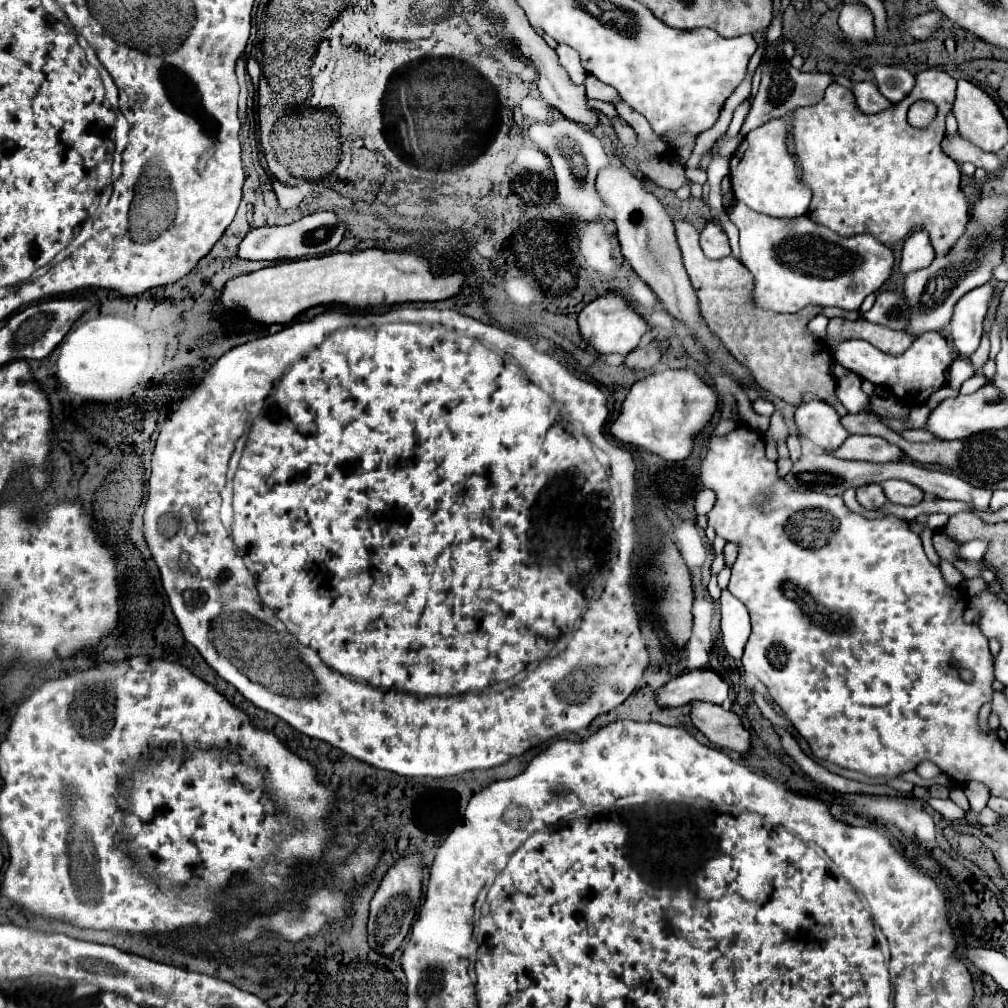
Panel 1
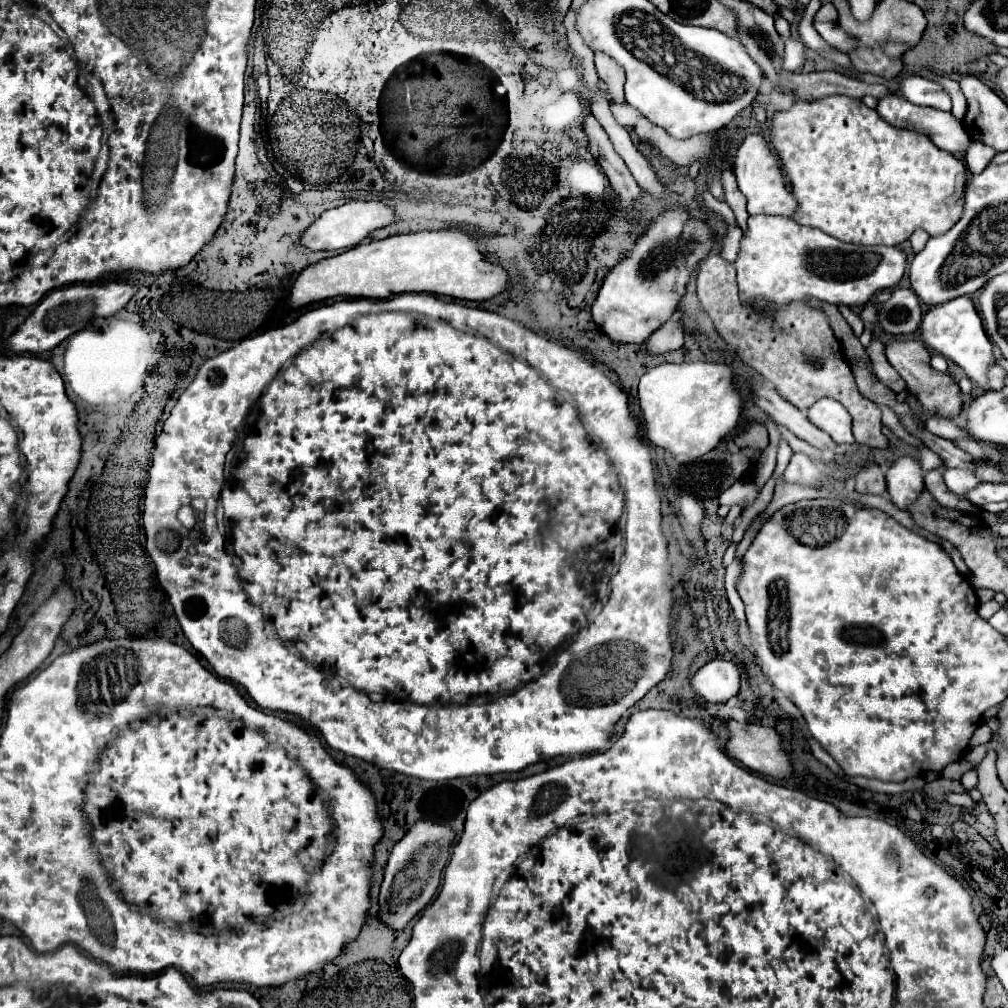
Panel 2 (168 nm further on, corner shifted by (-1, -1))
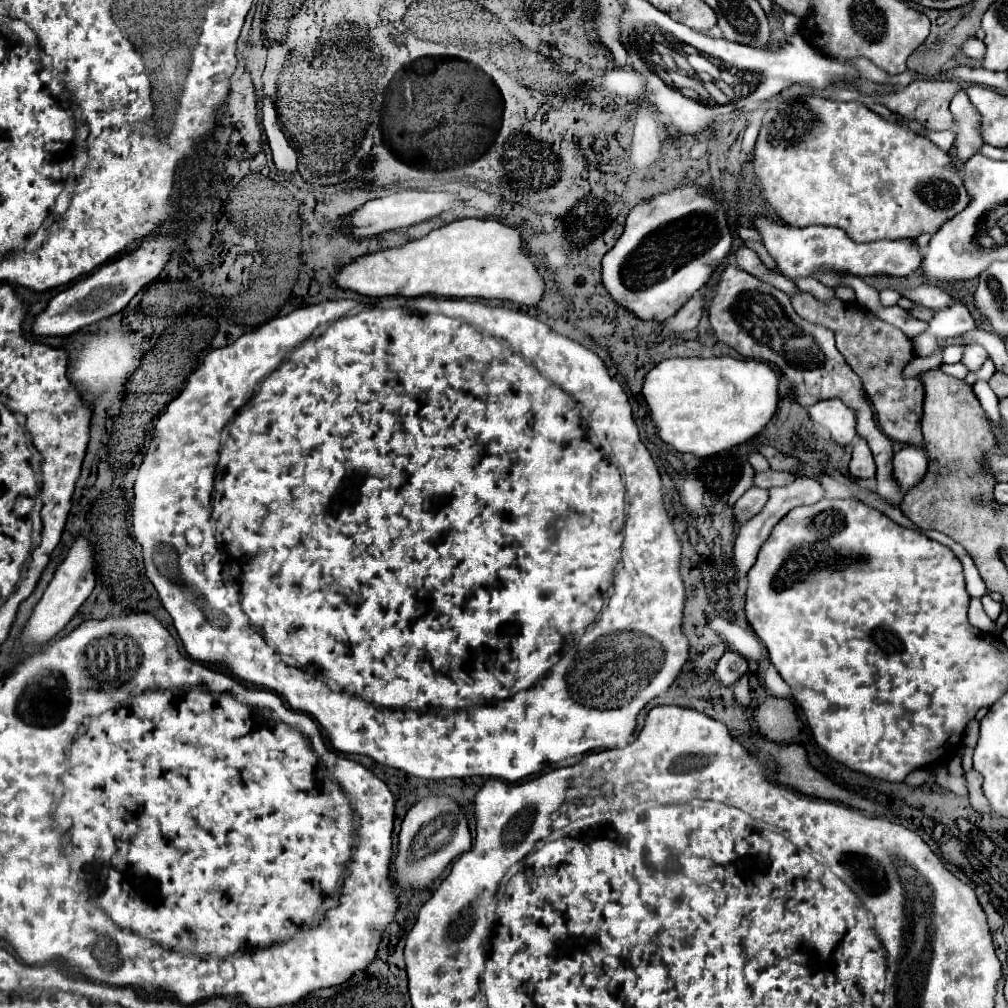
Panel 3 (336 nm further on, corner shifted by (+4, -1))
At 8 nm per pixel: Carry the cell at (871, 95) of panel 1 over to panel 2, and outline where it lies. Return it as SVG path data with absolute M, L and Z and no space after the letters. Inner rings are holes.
M887 94L887 98L879 98L877 100L877 114L881 118L885 118L889 124L897 126L897 128L915 128L925 132L927 136L931 136L933 144L945 152L951 152L953 156L959 156L961 152L967 152L967 148L971 146L971 138L969 134L963 130L961 122L951 114L951 112L941 112L935 108L925 108L925 106L915 106L903 98L897 98L895 94Z

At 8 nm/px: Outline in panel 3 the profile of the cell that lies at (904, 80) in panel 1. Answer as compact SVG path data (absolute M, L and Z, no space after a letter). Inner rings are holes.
M958 92L950 104L954 116L954 130L956 130L956 152L960 162L968 162L982 146L982 118L968 102L966 92Z

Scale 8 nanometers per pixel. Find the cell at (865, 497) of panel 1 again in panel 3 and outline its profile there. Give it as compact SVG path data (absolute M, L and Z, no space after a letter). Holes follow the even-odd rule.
M858 436L858 438L854 438L852 446L854 446L854 452L852 452L852 460L850 460L850 474L856 478L862 478L862 480L874 478L876 464L874 464L874 458L872 458L872 452L870 452L866 440Z

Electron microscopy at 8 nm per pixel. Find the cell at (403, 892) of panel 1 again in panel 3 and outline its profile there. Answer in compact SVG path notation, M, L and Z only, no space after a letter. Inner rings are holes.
M428 796L416 802L400 830L398 838L398 856L394 860L396 870L396 882L402 886L426 886L430 880L434 880L456 856L470 850L472 836L470 836L470 824L464 814L464 810L458 806L454 798L448 796Z

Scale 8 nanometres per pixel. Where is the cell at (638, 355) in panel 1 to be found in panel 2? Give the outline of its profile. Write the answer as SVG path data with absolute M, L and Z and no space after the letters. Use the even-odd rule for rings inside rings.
M679 322L663 324L645 342L649 354L665 354L665 352L679 350L681 346L683 346L683 326Z

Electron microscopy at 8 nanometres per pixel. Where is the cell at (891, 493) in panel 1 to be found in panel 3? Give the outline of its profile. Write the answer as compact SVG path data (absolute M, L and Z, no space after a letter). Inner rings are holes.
M904 446L900 452L894 454L894 478L902 486L902 490L908 490L918 484L918 480L924 478L928 468L928 456L924 448L918 446Z

